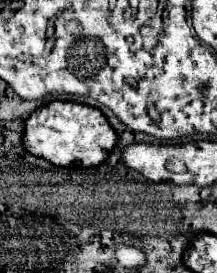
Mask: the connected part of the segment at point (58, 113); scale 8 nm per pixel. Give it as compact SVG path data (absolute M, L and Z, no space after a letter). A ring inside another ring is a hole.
M53 101L33 111L27 119L27 129L25 129L25 149L59 167L69 167L75 163L81 167L101 165L107 161L107 155L117 145L117 141L119 135L109 125L107 117L99 109L79 103Z

